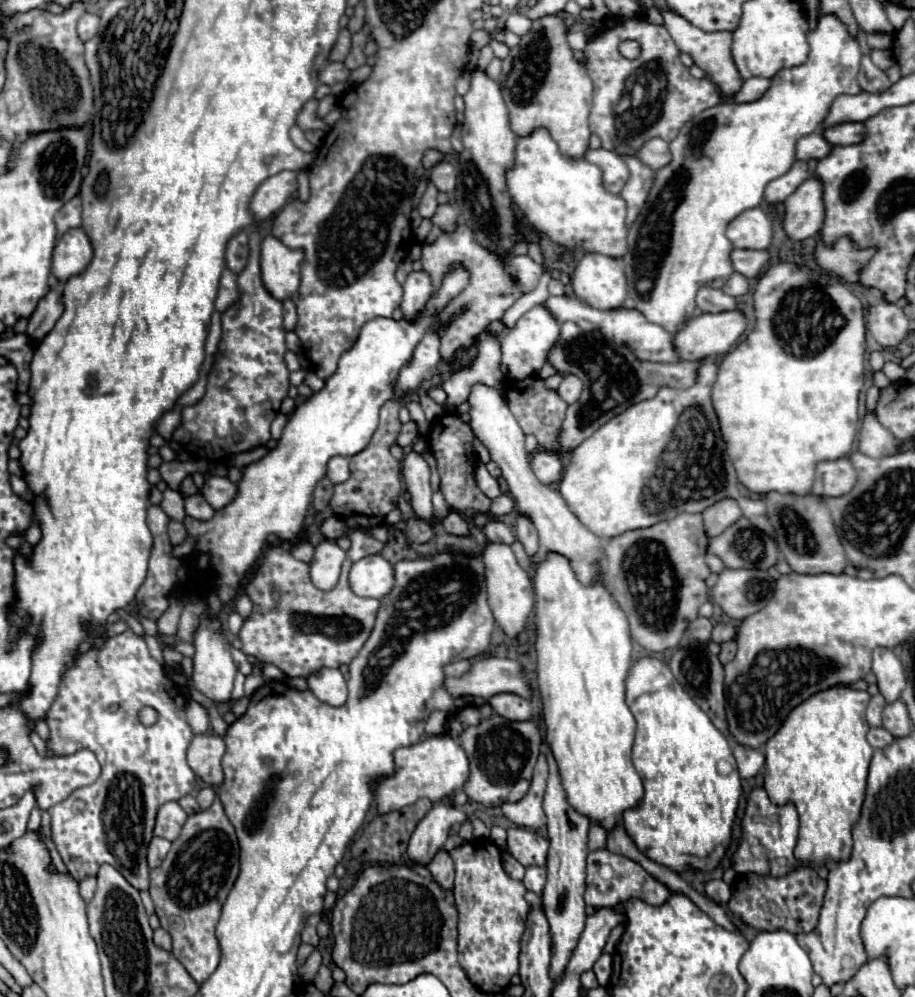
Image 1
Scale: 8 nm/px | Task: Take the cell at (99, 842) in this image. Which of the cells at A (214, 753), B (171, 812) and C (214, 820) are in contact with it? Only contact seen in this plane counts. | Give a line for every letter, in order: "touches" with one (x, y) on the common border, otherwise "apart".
A: touches (187, 760)
B: touches (157, 812)
C: touches (148, 879)

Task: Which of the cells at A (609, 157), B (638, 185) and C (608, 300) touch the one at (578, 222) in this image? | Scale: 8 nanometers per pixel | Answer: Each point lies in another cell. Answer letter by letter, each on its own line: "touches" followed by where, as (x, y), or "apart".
A: touches (602, 176)
B: touches (626, 209)
C: touches (599, 253)

